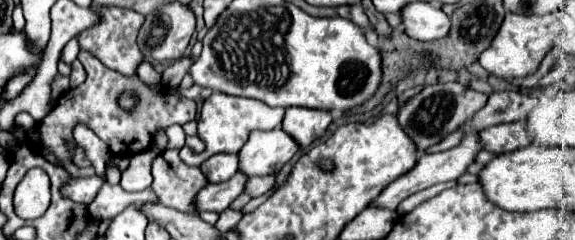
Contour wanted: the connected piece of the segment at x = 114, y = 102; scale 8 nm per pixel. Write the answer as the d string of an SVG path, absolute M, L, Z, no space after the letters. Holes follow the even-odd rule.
M79 52L78 59L85 66L87 80L81 86L65 92L57 100L55 108L37 126L41 144L47 144L47 148L57 156L57 160L61 164L73 162L71 160L71 142L73 142L73 128L77 124L89 126L109 146L113 156L135 156L149 148L155 128L159 128L159 126L167 128L171 124L185 124L197 116L195 102L189 98L179 100L173 94L169 94L167 88L153 92L139 78L127 78L127 76L103 66L89 52ZM125 92L131 92L137 98L133 110L127 110L119 104L119 98Z

